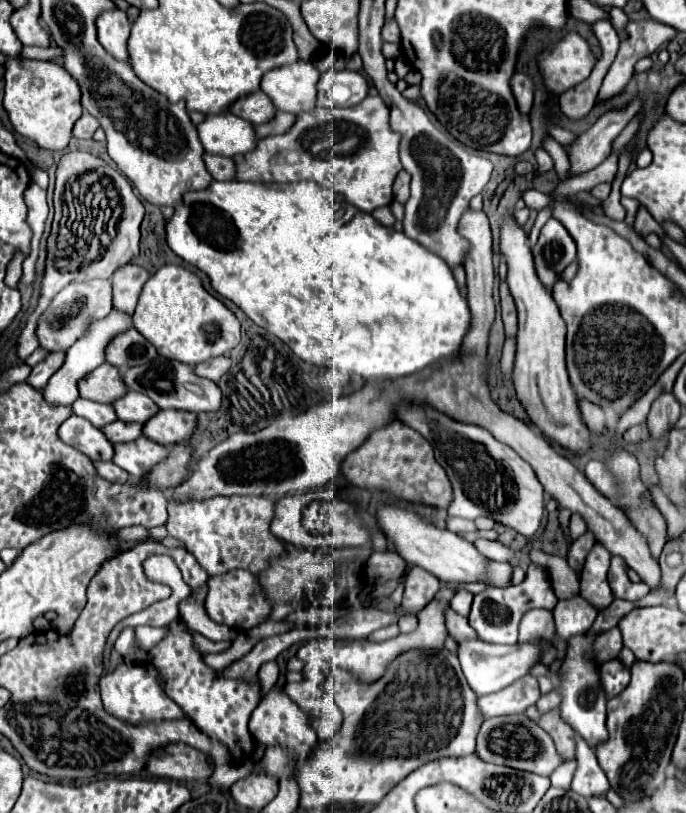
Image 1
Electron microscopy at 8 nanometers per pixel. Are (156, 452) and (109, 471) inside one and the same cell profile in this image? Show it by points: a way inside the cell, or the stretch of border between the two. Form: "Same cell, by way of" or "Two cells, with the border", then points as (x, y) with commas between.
Two cells, with the border (112, 461), (114, 462), (114, 464), (116, 464), (116, 466), (119, 466), (120, 468), (122, 468), (122, 470), (125, 470), (131, 476), (132, 480)

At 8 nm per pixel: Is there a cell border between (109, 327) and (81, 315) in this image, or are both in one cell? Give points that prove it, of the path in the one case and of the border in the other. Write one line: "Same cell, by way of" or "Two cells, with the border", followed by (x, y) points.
Two cells, with the border (75, 343), (77, 339), (81, 338), (81, 335), (85, 334), (85, 331), (88, 331), (93, 321), (107, 318), (113, 309)

